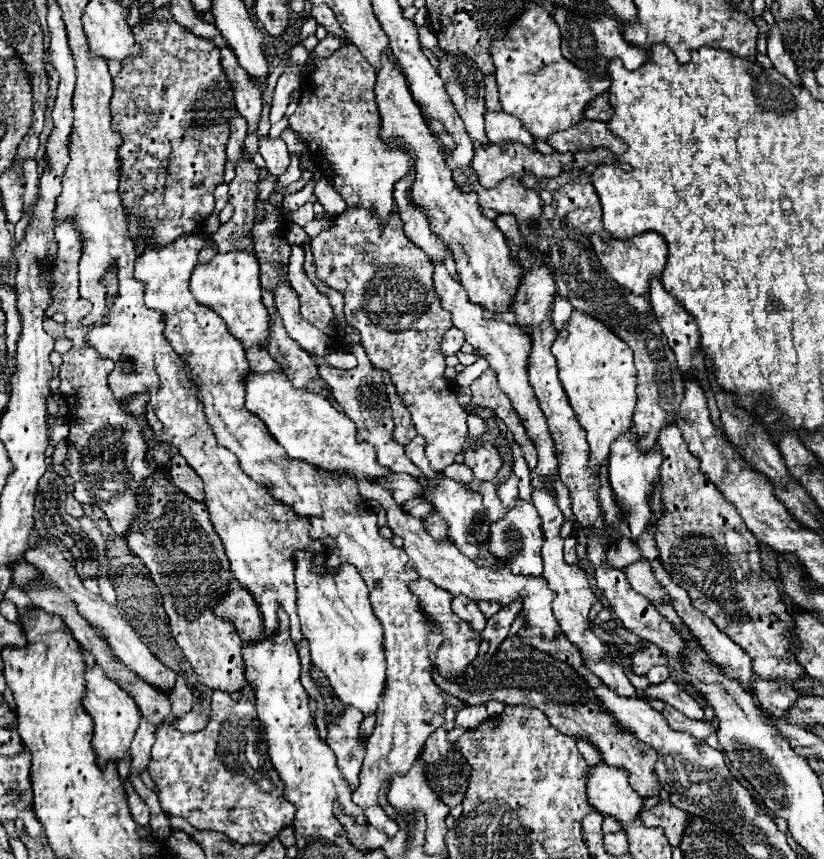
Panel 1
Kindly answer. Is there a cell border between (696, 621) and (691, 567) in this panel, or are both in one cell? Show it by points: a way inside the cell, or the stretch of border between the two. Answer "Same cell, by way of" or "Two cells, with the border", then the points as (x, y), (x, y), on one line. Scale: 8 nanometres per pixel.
Two cells, with the border (664, 568), (670, 574), (671, 580), (674, 580), (687, 591), (694, 609), (706, 614), (722, 632)

